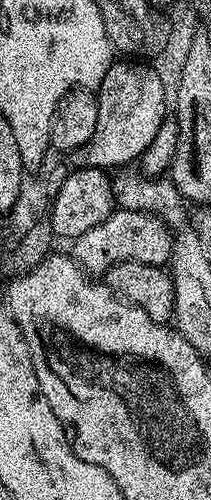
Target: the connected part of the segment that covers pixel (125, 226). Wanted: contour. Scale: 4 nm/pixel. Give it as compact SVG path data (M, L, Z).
M122 207L121 210L113 210L105 222L100 222L73 240L73 249L70 251L85 271L92 275L102 275L114 265L125 263L127 260L163 266L169 262L172 242L171 230L159 216L151 212L129 211L128 208Z

